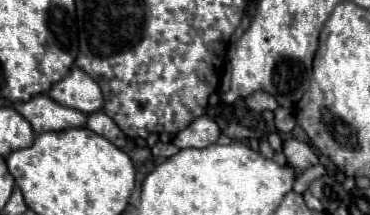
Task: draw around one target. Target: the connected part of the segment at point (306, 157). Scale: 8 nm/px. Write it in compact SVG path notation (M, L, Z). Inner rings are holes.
M294 138L284 140L284 150L282 152L284 152L288 164L294 166L294 168L302 168L304 170L304 168L310 168L310 166L318 164L318 158L310 150L310 146L300 142L300 140L294 140Z

